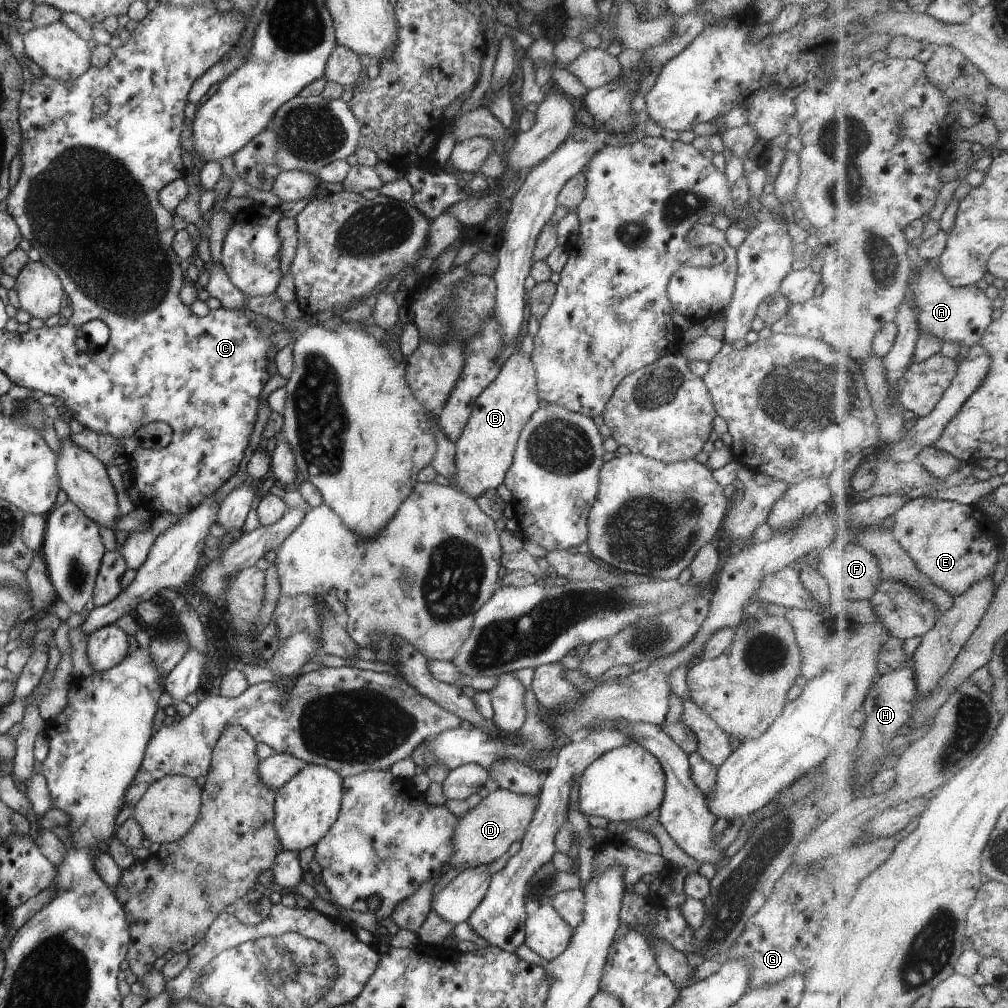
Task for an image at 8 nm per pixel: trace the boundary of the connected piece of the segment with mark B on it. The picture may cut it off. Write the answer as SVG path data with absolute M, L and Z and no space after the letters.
M515 350L502 364L498 375L479 393L474 402L475 408L471 411L461 431L461 436L453 443L456 468L453 480L455 490L474 499L482 492L495 489L503 482L505 471L509 468L513 458L519 433L531 414L537 410L539 399L536 393L535 369L530 355L522 353L521 350Z

